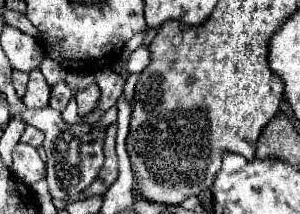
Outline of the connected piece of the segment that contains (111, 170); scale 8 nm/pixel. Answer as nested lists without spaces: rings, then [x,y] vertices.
[[[111,124],[107,130],[105,130],[105,144],[103,144],[103,152],[105,152],[105,162],[99,170],[99,178],[105,182],[105,186],[109,188],[117,176],[119,176],[119,158],[117,158],[117,152],[115,152],[115,124]]]

